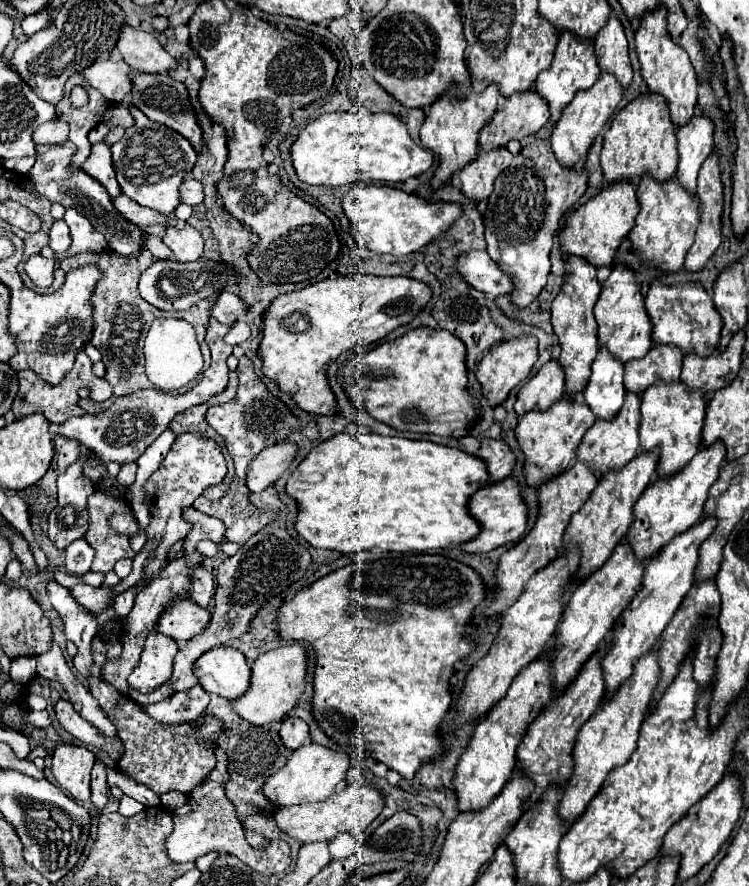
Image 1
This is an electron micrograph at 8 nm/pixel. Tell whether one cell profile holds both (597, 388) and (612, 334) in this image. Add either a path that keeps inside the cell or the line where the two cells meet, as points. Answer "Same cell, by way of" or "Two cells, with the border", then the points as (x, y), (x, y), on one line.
Two cells, with the border (604, 349), (611, 352), (612, 355), (615, 355), (618, 359), (620, 359), (622, 363), (625, 363)

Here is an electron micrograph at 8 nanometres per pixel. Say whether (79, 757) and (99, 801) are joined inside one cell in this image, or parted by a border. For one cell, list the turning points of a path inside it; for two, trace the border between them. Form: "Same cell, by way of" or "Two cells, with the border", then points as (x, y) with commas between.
Two cells, with the border (90, 800), (91, 772), (93, 766), (95, 765), (95, 762)

